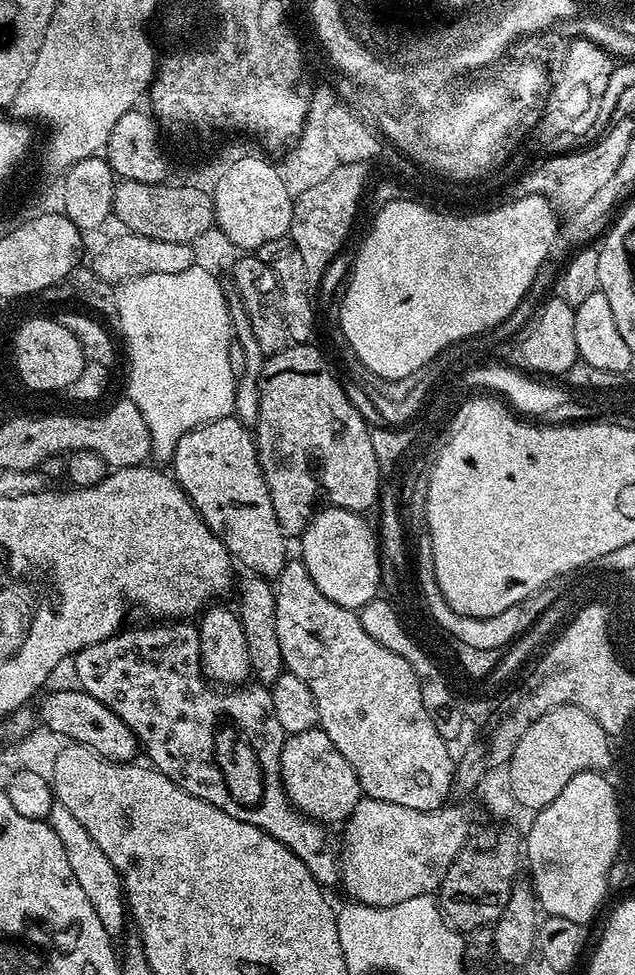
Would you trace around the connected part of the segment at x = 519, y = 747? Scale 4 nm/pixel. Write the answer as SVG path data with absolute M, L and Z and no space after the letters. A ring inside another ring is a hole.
M563 704L542 714L530 730L518 738L514 754L506 765L510 790L517 805L521 809L539 810L562 794L566 782L570 782L574 774L608 770L604 769L612 764L612 748L608 740L610 733L578 706Z

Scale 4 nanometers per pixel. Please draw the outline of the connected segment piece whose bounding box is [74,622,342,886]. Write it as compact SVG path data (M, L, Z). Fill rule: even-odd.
M156 622L153 624L156 625L148 629L132 628L129 632L121 630L116 635L97 644L86 646L77 652L74 661L76 661L76 676L80 679L79 687L94 698L98 698L98 702L102 702L110 710L114 710L114 714L118 714L118 718L122 718L122 722L126 722L126 726L130 726L143 755L144 752L148 755L147 763L151 767L166 778L170 778L170 782L174 782L194 798L202 798L206 802L210 802L210 806L218 806L218 810L230 814L230 818L238 818L238 808L230 802L228 794L224 792L224 784L222 784L218 772L206 770L206 756L210 752L206 748L206 740L210 740L208 730L212 728L214 718L218 718L224 712L220 702L224 698L232 698L232 702L236 706L234 706L234 710L228 710L228 712L232 712L232 716L240 718L242 726L246 726L246 730L250 732L250 740L252 740L254 748L258 750L260 762L266 772L266 796L262 802L264 808L252 810L252 814L246 814L246 822L250 822L250 826L258 826L266 834L278 838L278 842L282 842L294 854L298 854L298 858L302 858L302 862L319 884L322 886L339 885L342 880L342 865L338 859L337 849L335 847L332 849L332 844L328 841L329 829L297 812L288 800L284 788L278 788L282 782L274 782L280 777L280 755L286 733L282 730L282 726L278 726L278 718L274 718L274 702L271 691L264 691L262 696L264 702L261 702L257 690L248 688L249 686L241 687L239 690L225 690L223 687L213 686L206 679L204 667L200 664L199 627L192 622Z

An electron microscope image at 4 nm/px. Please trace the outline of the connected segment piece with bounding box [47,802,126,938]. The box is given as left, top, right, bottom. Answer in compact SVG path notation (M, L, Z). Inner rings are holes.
M53 803L47 821L54 830L54 834L58 834L58 838L62 841L62 850L66 850L66 859L70 861L70 870L74 870L74 878L78 878L78 882L82 885L82 891L86 893L86 898L90 898L94 911L102 921L102 926L106 926L109 936L119 937L126 928L126 923L124 924L126 897L124 881L114 866L114 862L110 862L110 858L106 858L106 854L102 854L102 849L99 848L98 842L94 842L94 838L90 838L86 826L82 826L82 822L78 822L78 818L74 818L74 814L70 814L70 810L66 810L64 804Z

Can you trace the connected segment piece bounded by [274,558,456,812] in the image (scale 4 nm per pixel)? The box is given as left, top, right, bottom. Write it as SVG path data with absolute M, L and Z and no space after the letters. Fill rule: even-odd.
M289 559L284 569L280 571L274 587L276 590L278 646L282 646L285 669L293 672L298 678L302 678L302 682L306 682L306 686L310 686L310 694L318 706L318 718L320 719L318 726L324 731L326 738L330 738L330 742L334 742L334 746L338 746L342 758L346 758L346 762L350 762L350 766L354 766L354 774L358 774L361 793L367 799L394 802L394 806L406 806L410 810L433 812L436 808L445 807L449 803L448 795L452 792L452 779L456 776L456 768L452 765L452 752L448 749L451 747L449 741L440 737L438 730L434 730L434 722L430 722L430 714L426 714L426 706L422 702L420 677L410 666L410 662L406 662L406 658L386 650L386 646L382 646L377 640L370 638L370 634L366 634L366 630L362 630L362 622L353 609L338 606L338 602L330 602L330 598L326 598L326 594L322 594L322 590L318 590L318 586L314 584L314 578L310 576L310 570L304 565L303 559Z

